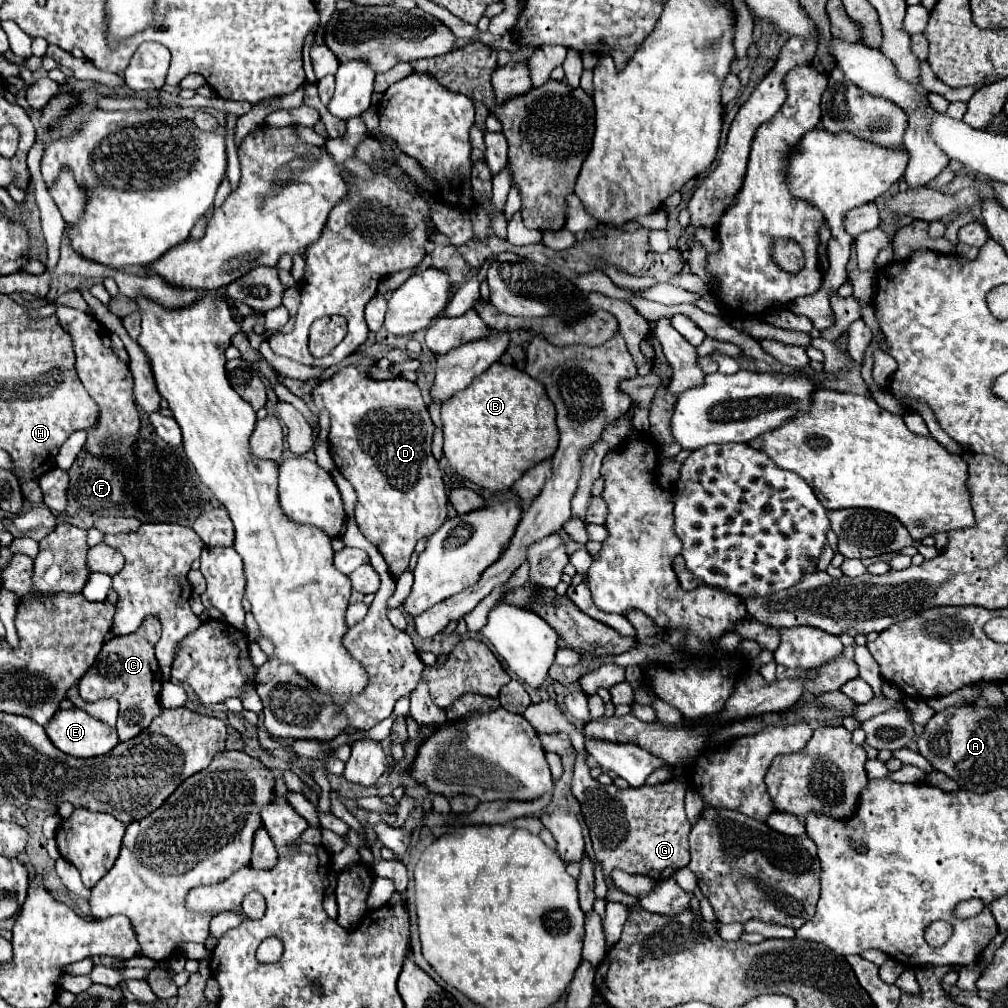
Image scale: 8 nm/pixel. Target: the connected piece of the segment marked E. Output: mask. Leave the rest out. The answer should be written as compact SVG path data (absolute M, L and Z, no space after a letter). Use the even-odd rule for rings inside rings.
M78 707L58 711L46 725L46 733L60 751L74 757L96 757L118 743L114 727Z

